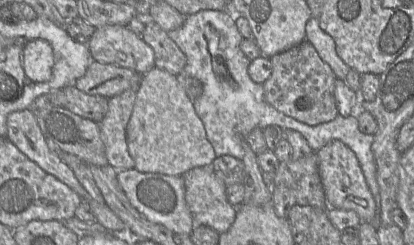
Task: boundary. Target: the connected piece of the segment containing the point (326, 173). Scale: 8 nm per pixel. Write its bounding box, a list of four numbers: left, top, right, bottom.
[315,140,377,224]

